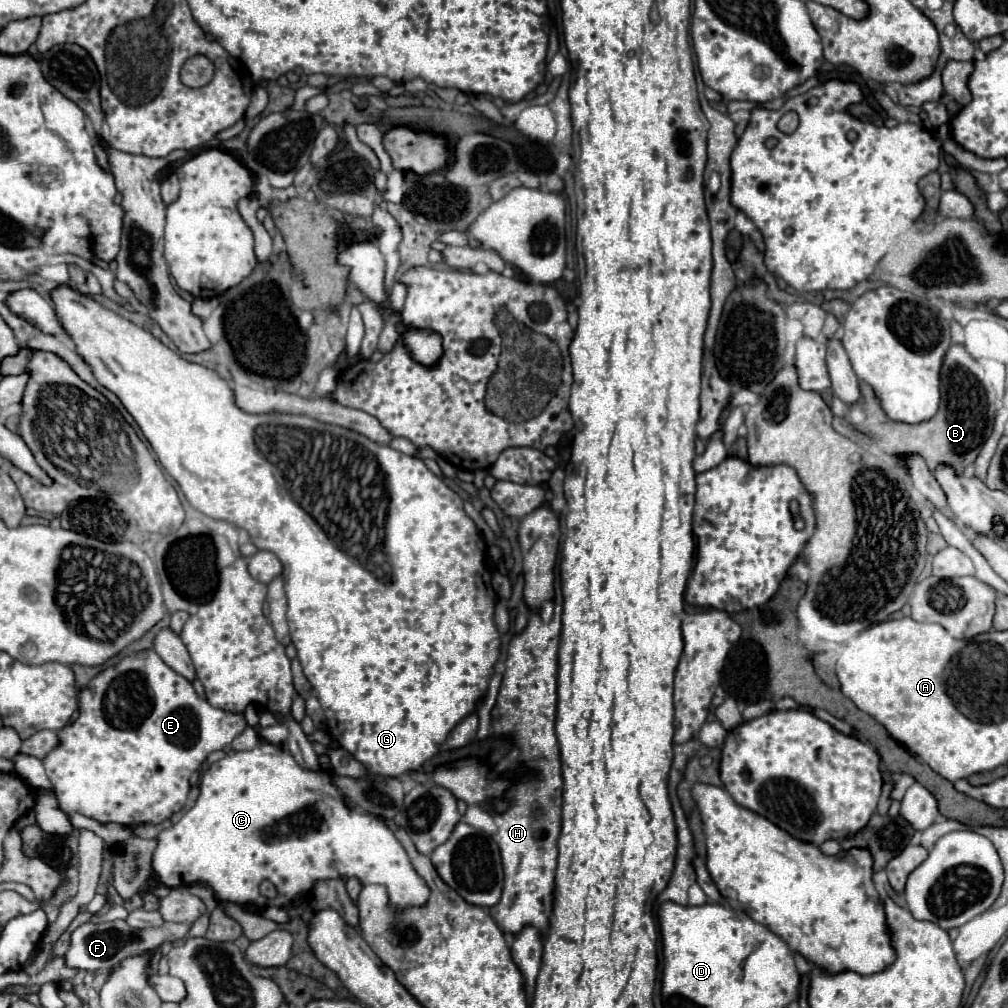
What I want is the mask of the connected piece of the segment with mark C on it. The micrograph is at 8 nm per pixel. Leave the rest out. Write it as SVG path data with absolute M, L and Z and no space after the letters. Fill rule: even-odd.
M261 741L251 751L228 753L221 761L209 765L201 779L201 793L195 807L189 809L173 827L163 829L157 835L153 871L157 879L171 889L205 883L219 895L221 901L237 905L289 905L293 899L305 895L315 881L335 879L341 875L357 877L363 885L385 885L391 905L397 909L423 905L429 899L425 881L415 873L403 845L383 821L373 815L347 809L339 789L331 783L327 773L301 769L285 747L271 745L267 741ZM265 879L277 887L275 899L265 899L259 893L259 883Z

